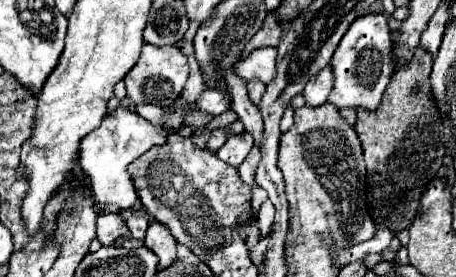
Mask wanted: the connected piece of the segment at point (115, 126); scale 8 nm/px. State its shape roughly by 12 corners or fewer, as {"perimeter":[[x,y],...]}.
{"perimeter":[[177,100],[163,124],[117,106],[79,144],[95,200],[135,206],[129,164],[185,126]]}

